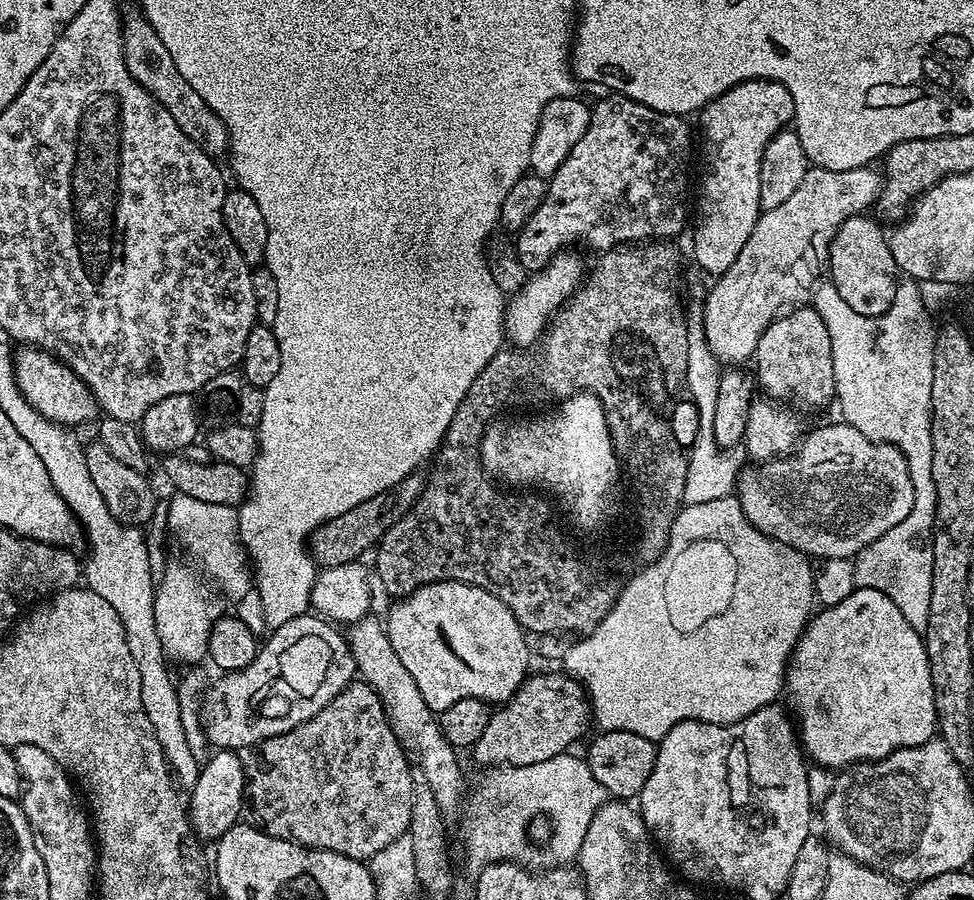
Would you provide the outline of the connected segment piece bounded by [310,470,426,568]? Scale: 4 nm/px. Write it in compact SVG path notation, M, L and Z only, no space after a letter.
M417 470L411 476L402 478L402 482L398 482L390 490L382 494L374 494L374 498L366 502L358 502L354 510L346 510L346 514L338 518L330 518L322 526L315 528L310 537L312 559L320 568L357 563L363 552L371 553L386 534L386 530L390 530L394 522L401 520L415 506L425 483L425 473Z

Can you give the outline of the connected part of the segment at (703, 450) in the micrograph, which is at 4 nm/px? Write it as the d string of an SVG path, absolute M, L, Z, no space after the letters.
M703 291L696 292L692 296L692 316L687 317L688 321L688 370L691 373L690 380L694 388L694 399L696 401L696 407L700 409L700 429L696 435L696 442L692 446L692 450L689 452L687 472L686 472L686 483L683 486L683 500L686 506L697 505L701 502L712 502L715 498L720 498L724 496L731 495L735 489L735 475L730 474L730 464L726 460L727 456L719 446L716 444L714 436L714 408L715 408L715 398L716 390L718 387L718 381L716 381L716 376L712 371L718 368L718 361L715 356L713 356L710 346L708 345L708 339L704 333L704 297L705 293Z

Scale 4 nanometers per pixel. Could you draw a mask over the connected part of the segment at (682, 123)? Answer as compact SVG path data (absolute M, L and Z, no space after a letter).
M604 94L604 97L596 105L594 103L591 105L590 111L592 117L586 126L586 134L582 134L582 138L578 138L578 143L574 145L574 150L570 150L570 154L566 154L566 162L562 162L562 166L558 166L556 173L547 177L548 189L546 190L546 198L542 198L542 206L538 206L538 210L534 210L534 214L530 217L530 222L526 222L526 226L522 226L519 232L515 233L514 243L518 262L522 262L532 272L542 270L561 250L567 249L571 245L568 244L571 240L585 240L590 247L597 248L597 253L603 254L608 249L621 244L639 244L649 240L676 238L672 236L678 235L683 230L687 220L689 223L688 163L692 160L692 132L688 129L687 124L689 121L683 116L659 112L642 102L634 102L619 94Z

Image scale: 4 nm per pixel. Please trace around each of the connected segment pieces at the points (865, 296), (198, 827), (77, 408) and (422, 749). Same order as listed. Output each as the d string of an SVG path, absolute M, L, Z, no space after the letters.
M871 215L852 216L834 234L828 255L827 275L830 283L840 295L840 303L845 309L857 312L860 318L883 316L896 297L898 269L894 254L890 254L888 236L874 221Z
M216 750L203 761L198 782L190 790L192 797L187 797L186 807L190 828L204 840L215 842L226 830L241 823L244 806L244 760L235 751Z
M24 346L14 356L16 370L16 384L22 390L26 402L38 410L47 420L53 420L55 424L73 426L72 424L84 424L87 420L95 421L98 416L98 405L94 394L69 368L65 368L61 360L56 359L51 352L35 346Z
M365 616L346 632L348 648L356 663L359 679L370 685L384 703L384 712L388 715L390 726L396 724L394 732L400 732L400 744L408 744L408 748L412 748L412 752L420 756L420 764L424 764L424 772L428 772L428 780L431 780L440 812L443 817L451 818L455 812L457 815L456 799L459 798L460 787L464 784L464 778L460 774L460 760L456 757L459 756L457 749L442 734L437 713L426 706L426 698L422 698L418 682L410 678L410 670L406 670L406 666L402 666L402 661L398 659L398 654L394 654L387 627L381 621L379 624L374 616Z

